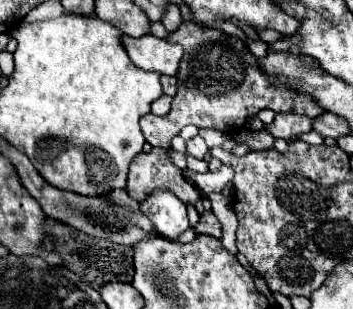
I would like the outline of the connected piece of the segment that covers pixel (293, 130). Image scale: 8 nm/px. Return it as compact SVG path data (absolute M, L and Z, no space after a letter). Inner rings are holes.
M279 113L271 125L265 127L273 137L281 137L285 141L295 139L303 133L311 131L311 119L299 117L295 113Z

